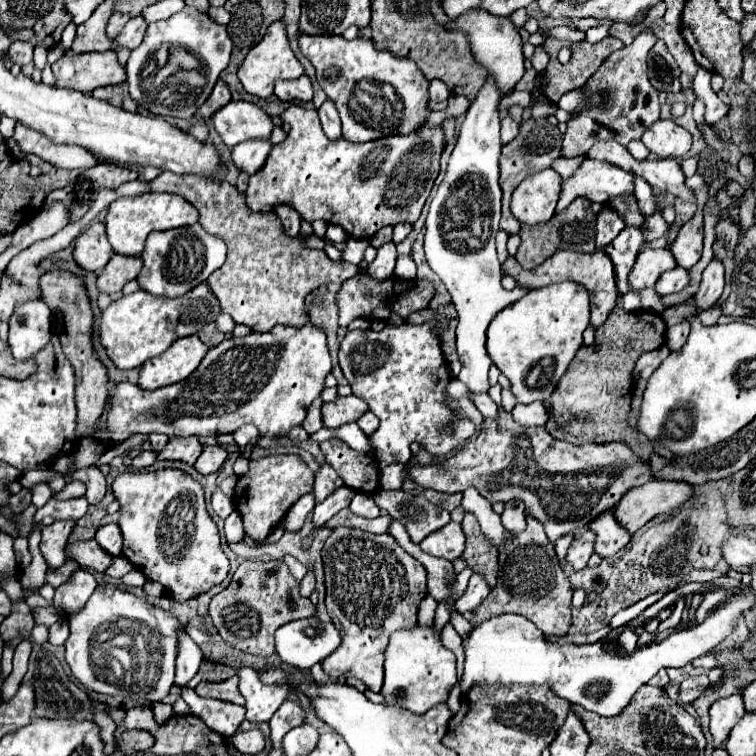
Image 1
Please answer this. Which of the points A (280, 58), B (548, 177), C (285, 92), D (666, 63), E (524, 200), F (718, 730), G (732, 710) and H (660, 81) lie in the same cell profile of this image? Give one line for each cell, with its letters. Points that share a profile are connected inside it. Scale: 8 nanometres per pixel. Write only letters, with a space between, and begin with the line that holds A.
A
B E
C
D H
F G

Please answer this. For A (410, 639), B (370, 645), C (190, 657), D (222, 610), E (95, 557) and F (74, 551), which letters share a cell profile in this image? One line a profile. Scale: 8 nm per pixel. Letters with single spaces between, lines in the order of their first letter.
A
B
C
D
E F

